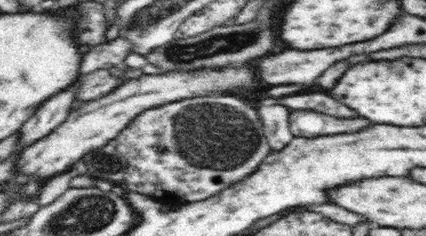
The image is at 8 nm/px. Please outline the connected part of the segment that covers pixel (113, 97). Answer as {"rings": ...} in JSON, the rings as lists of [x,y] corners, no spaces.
{"rings":[[[242,65],[242,67],[220,67],[220,69],[200,69],[200,71],[176,71],[172,69],[158,74],[142,74],[138,78],[130,78],[120,83],[116,89],[108,91],[106,95],[98,97],[88,102],[82,102],[81,106],[72,110],[66,121],[59,125],[50,135],[39,139],[36,143],[25,147],[20,155],[18,167],[20,173],[34,173],[38,177],[56,176],[58,173],[66,172],[74,165],[76,161],[80,161],[88,152],[104,147],[116,139],[120,132],[136,119],[140,112],[146,111],[148,108],[160,107],[161,104],[172,103],[176,99],[192,99],[192,95],[206,95],[206,93],[220,93],[220,91],[230,91],[230,89],[252,89],[258,83],[258,75],[256,69],[252,65]]]}

